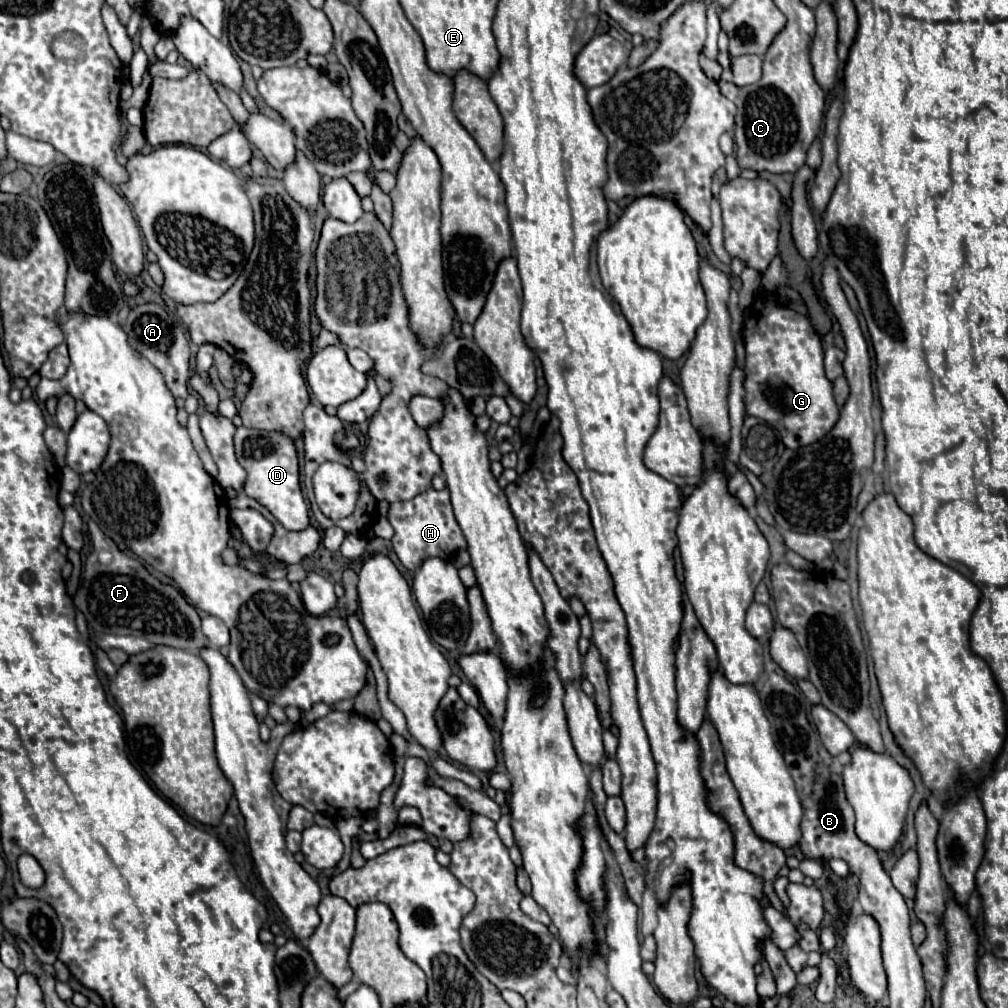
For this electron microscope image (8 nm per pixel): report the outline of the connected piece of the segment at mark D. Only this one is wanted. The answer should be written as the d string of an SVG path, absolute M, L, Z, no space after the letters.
M239 427L235 433L235 453L239 465L245 469L247 479L243 493L263 507L267 507L273 517L289 531L303 531L309 527L309 513L305 499L299 489L299 461L291 439L277 431L259 431Z

